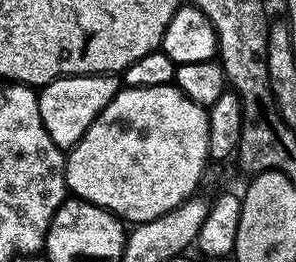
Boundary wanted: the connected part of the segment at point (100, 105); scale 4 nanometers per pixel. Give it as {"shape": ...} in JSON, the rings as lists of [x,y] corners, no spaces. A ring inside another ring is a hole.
{"shape":[[[85,73],[79,77],[58,77],[52,83],[37,90],[40,103],[40,119],[44,119],[44,131],[52,135],[52,143],[64,151],[73,149],[82,138],[84,131],[108,107],[108,103],[118,94],[120,81],[117,76],[104,73]]]}

